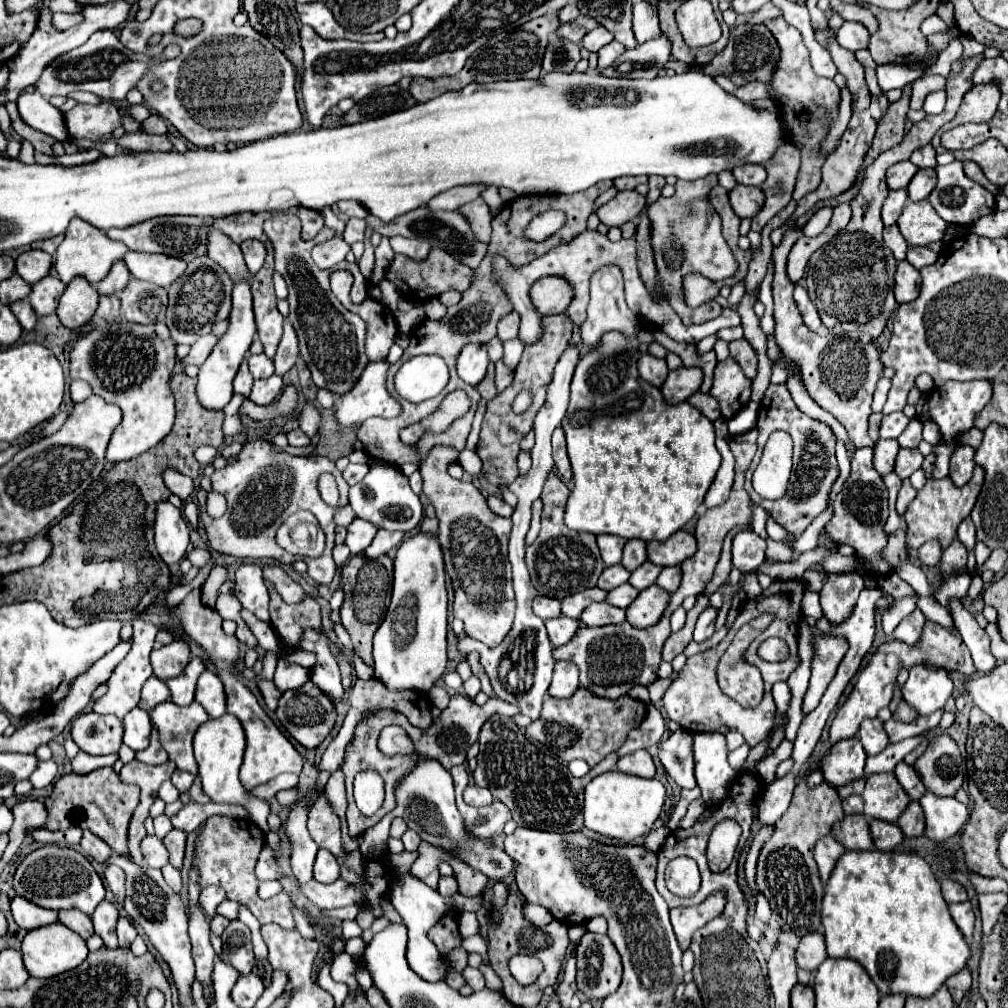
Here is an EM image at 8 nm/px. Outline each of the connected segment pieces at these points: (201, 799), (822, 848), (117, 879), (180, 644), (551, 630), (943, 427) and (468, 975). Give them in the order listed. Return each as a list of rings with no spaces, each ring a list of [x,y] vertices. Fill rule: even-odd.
[[[199,776],[195,778],[195,782],[193,782],[193,786],[189,788],[189,792],[187,794],[181,794],[181,802],[183,804],[187,804],[187,802],[199,802],[199,804],[205,804],[205,802],[209,802],[209,798],[207,798],[207,794],[203,792],[203,788],[201,788],[201,780],[199,780]]]
[[[825,836],[815,844],[815,860],[819,864],[819,874],[821,874],[823,884],[827,884],[831,876],[831,868],[835,868],[835,860],[839,860],[843,852],[845,848],[831,836]]]
[[[107,866],[105,868],[105,878],[107,878],[109,888],[115,894],[115,898],[119,902],[123,902],[125,900],[125,876],[123,876],[123,870],[119,866]]]
[[[175,640],[159,650],[151,652],[153,674],[161,680],[169,680],[179,676],[189,662],[189,646],[183,640]]]
[[[559,616],[559,618],[553,618],[553,620],[545,620],[545,626],[547,626],[547,634],[549,634],[551,644],[563,646],[575,636],[579,622],[573,620],[573,618],[567,618],[567,616]]]
[[[949,380],[949,384],[943,384],[943,388],[933,388],[929,392],[929,396],[927,396],[929,416],[939,426],[941,438],[943,438],[943,442],[937,448],[933,448],[933,452],[937,454],[937,466],[935,466],[935,472],[933,472],[935,478],[945,478],[949,474],[949,458],[955,450],[957,436],[967,432],[973,426],[975,416],[983,410],[983,406],[987,405],[989,398],[991,398],[991,382],[987,382],[987,380],[973,380],[973,382],[967,382],[967,384]]]
[[[465,968],[463,970],[463,976],[467,980],[467,984],[477,992],[477,990],[483,990],[485,988],[485,980],[483,980],[483,974],[477,970],[477,968]]]

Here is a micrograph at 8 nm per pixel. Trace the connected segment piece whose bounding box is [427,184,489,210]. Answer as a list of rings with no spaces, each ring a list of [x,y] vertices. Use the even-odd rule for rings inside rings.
[[[467,184],[467,186],[459,186],[459,188],[451,188],[447,192],[441,192],[439,196],[431,198],[427,202],[427,206],[431,210],[459,210],[459,206],[475,200],[477,196],[481,196],[481,192],[489,188],[489,186],[479,186],[479,184]]]

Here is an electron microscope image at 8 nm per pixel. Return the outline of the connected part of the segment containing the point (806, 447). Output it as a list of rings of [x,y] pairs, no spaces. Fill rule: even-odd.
[[[769,384],[765,398],[761,400],[759,406],[759,420],[757,420],[757,428],[759,428],[759,440],[757,440],[757,451],[751,462],[751,468],[747,470],[745,476],[745,490],[749,492],[751,500],[757,506],[767,506],[767,512],[777,518],[777,524],[781,524],[789,534],[793,534],[795,538],[799,538],[803,534],[803,530],[813,522],[813,518],[817,518],[825,508],[827,508],[827,500],[829,500],[829,492],[833,482],[839,476],[839,466],[835,460],[835,434],[833,430],[819,422],[809,418],[807,414],[803,414],[795,402],[791,400],[791,394],[787,390],[785,384]],[[775,430],[785,430],[787,434],[791,434],[793,438],[793,446],[795,446],[795,454],[793,454],[793,474],[791,474],[791,484],[789,484],[789,492],[787,496],[783,496],[781,500],[765,500],[761,498],[753,486],[751,486],[751,474],[760,462],[763,446],[767,442],[767,434],[775,432]]]

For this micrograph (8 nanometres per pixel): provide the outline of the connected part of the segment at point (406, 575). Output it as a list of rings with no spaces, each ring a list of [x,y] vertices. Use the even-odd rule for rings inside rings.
[[[415,534],[397,550],[393,598],[385,622],[373,640],[375,678],[389,690],[429,692],[447,668],[447,588],[445,566],[437,538]]]

